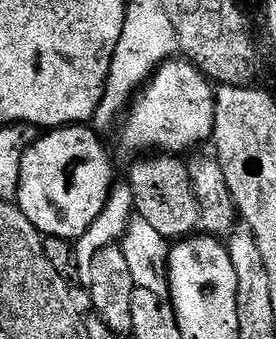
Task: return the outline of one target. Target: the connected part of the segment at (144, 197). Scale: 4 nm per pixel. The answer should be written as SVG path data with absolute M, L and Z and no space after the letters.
M157 153L155 156L140 156L128 170L126 184L132 189L132 205L135 213L150 223L151 227L167 240L183 240L201 229L198 200L194 198L194 184L190 184L188 163L175 154Z

